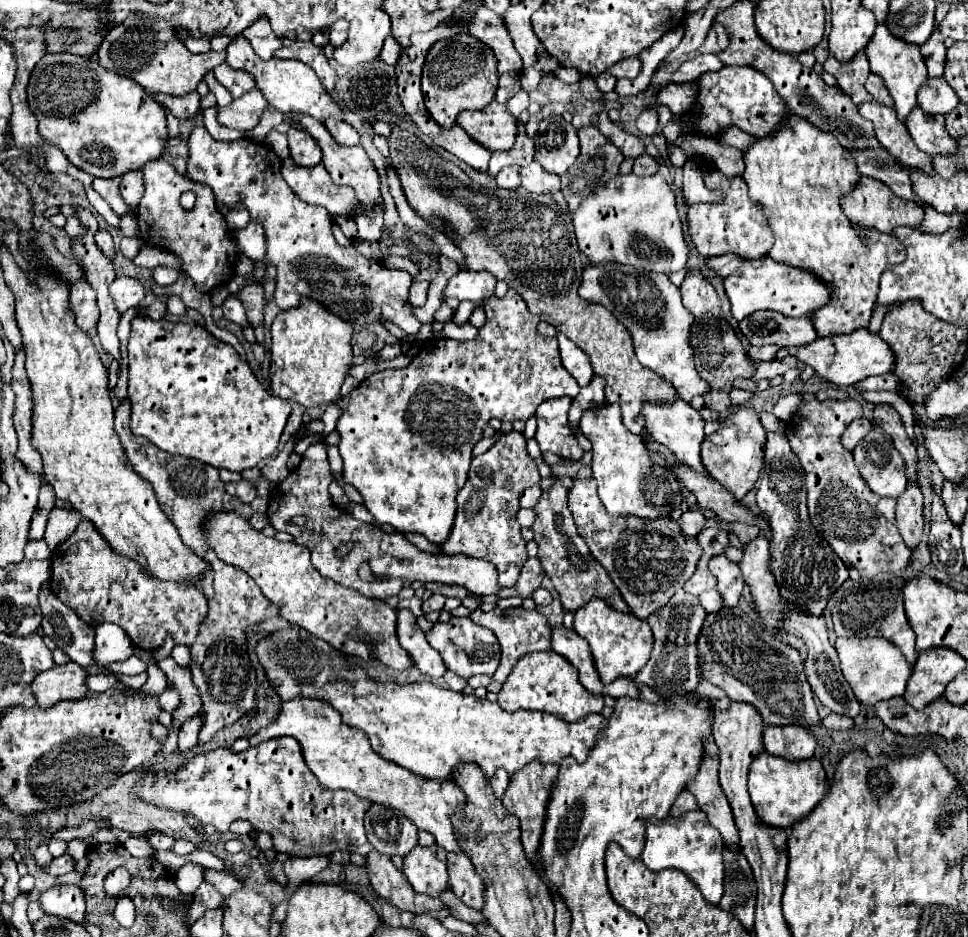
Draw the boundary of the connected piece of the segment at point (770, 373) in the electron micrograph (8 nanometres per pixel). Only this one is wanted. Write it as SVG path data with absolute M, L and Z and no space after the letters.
M784 357L784 359L776 359L776 361L760 361L756 363L756 375L752 377L754 381L760 381L760 379L774 379L778 375L784 375L788 369L796 367L798 361L792 359L792 357Z

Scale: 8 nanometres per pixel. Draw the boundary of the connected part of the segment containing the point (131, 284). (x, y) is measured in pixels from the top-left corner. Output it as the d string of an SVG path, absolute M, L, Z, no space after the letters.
M116 277L110 283L110 295L116 301L116 307L120 313L138 307L140 301L144 299L146 291L142 287L140 281L136 281L134 277Z

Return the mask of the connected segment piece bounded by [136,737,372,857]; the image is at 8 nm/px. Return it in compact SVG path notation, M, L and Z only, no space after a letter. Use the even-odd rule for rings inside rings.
M278 737L272 741L264 741L246 751L234 753L228 747L218 747L208 753L200 753L188 759L174 771L162 771L154 775L146 775L136 783L138 797L148 803L168 811L176 811L182 815L192 815L202 825L214 825L220 833L226 833L230 823L236 819L250 821L254 829L266 831L272 835L272 843L276 853L286 853L290 857L312 857L312 855L332 855L334 851L348 851L366 855L372 851L372 845L364 833L364 813L368 811L368 799L360 799L350 791L328 791L318 783L318 779L308 771L300 745L296 739Z

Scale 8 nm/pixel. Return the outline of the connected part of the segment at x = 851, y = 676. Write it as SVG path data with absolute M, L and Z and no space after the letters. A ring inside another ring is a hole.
M838 637L834 647L838 651L842 675L850 683L856 699L862 705L876 705L878 701L886 701L886 699L904 695L906 683L912 675L912 667L900 655L898 647L892 647L892 643L888 643L886 639L868 639L868 637L864 637L864 639Z

